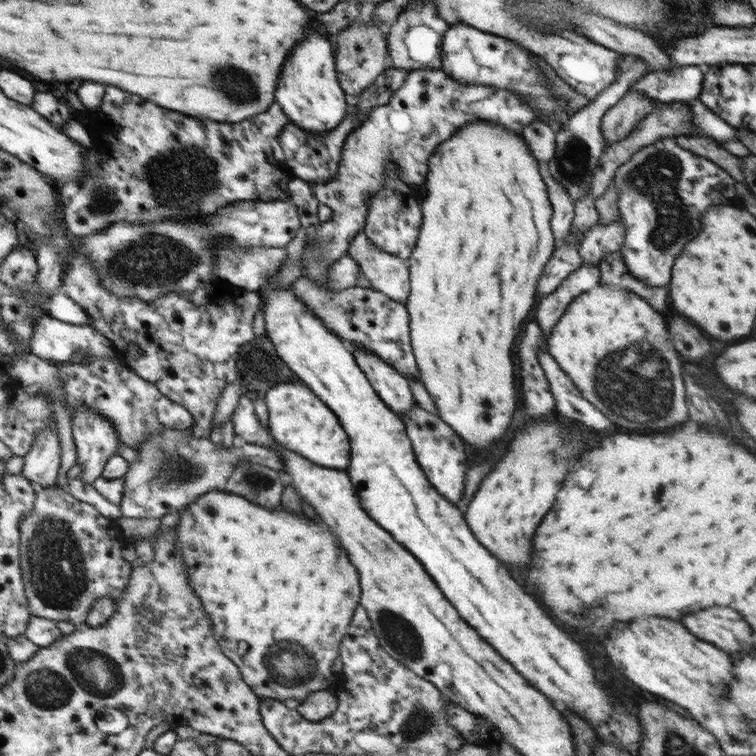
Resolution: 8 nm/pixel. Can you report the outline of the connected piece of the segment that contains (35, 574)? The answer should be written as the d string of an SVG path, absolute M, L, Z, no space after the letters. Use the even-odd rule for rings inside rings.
M60 486L40 487L36 508L22 522L23 573L32 614L85 626L90 610L100 599L112 597L120 604L131 583L134 565L124 556L127 534L122 526L100 512L96 505L80 500Z

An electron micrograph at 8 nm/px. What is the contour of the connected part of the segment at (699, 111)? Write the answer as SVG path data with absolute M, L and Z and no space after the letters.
M699 99L691 101L691 114L696 128L700 128L706 137L716 141L736 140L737 132L721 116L713 114Z

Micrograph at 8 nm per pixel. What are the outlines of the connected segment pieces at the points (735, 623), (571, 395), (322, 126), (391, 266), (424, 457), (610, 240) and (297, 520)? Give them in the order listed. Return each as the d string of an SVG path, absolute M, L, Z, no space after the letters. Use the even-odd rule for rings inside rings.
M712 606L682 616L682 620L700 640L712 640L712 644L720 644L724 650L748 652L748 648L752 648L752 630L732 608Z
M544 346L538 352L538 362L544 369L545 377L549 380L551 393L556 401L555 409L564 416L573 420L579 420L585 426L604 430L610 428L613 422L576 388L569 377L548 352L548 346Z
M316 28L312 36L304 44L300 44L296 56L288 60L288 72L284 72L284 84L280 84L277 98L290 122L311 134L327 134L339 127L348 115L349 102L342 92L342 85L338 84L338 70L334 70L335 56L332 56L332 46L328 39L328 33L323 28Z
M363 232L357 234L347 251L370 280L372 289L403 305L410 295L410 277L407 261L380 250Z
M417 403L400 419L406 425L407 435L428 480L452 504L456 504L462 498L466 478L466 444L462 442L459 433L445 424L438 415L422 410Z
M621 221L596 223L584 232L579 242L579 255L583 264L598 265L608 253L617 253L624 242Z
M227 490L203 494L194 504L185 507L182 512L183 515L176 530L179 532L179 547L182 547L185 552L184 562L191 568L193 587L207 606L207 611L213 620L215 635L218 634L224 652L227 652L227 655L236 661L247 683L252 685L252 688L262 698L274 698L277 701L294 698L303 702L313 692L329 690L330 683L334 679L333 663L339 658L341 640L346 636L353 614L361 599L358 569L350 564L346 550L340 546L340 540L332 534L332 530L320 522L314 522L312 518L308 518L304 514L294 514L294 512L288 514L286 508L268 510L260 504L250 502L242 495L230 493Z

